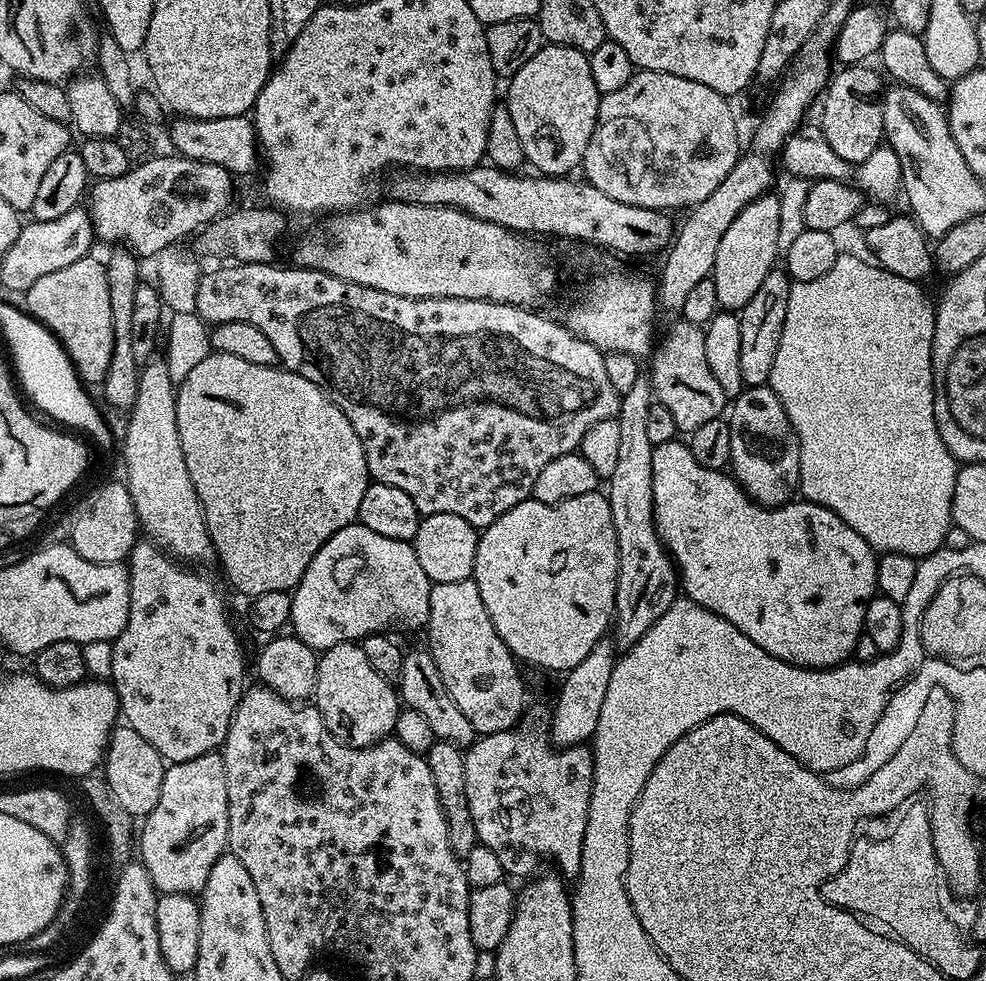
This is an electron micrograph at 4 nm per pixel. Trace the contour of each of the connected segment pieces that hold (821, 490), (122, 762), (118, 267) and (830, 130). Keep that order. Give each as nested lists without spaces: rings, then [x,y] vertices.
[[[837,255],[834,266],[830,266],[830,270],[826,270],[826,274],[822,274],[822,278],[814,278],[814,282],[795,282],[790,290],[790,303],[786,306],[786,322],[782,326],[782,338],[778,342],[778,354],[774,354],[774,370],[770,370],[770,378],[768,384],[774,390],[774,394],[778,394],[778,402],[782,402],[782,410],[786,410],[786,418],[790,418],[790,422],[796,431],[796,437],[800,443],[800,491],[799,495],[803,499],[817,504],[823,508],[829,508],[834,514],[838,514],[838,518],[842,518],[842,522],[846,522],[846,526],[850,526],[850,530],[858,530],[858,534],[862,534],[862,538],[866,538],[866,542],[877,553],[883,554],[888,552],[897,552],[898,554],[908,555],[913,558],[923,558],[931,554],[931,552],[939,552],[945,547],[945,540],[949,528],[953,527],[952,523],[952,499],[954,498],[954,486],[956,485],[956,473],[958,471],[958,461],[950,454],[950,450],[946,450],[946,442],[942,442],[942,434],[938,434],[938,426],[934,418],[934,378],[932,377],[932,343],[934,342],[934,322],[936,321],[936,304],[928,301],[926,293],[920,289],[921,285],[914,280],[907,280],[901,276],[896,276],[892,272],[887,272],[885,268],[873,262],[871,259],[863,260],[860,256],[844,256]]]
[[[117,726],[108,739],[108,751],[102,761],[102,775],[114,798],[128,811],[133,818],[149,816],[158,806],[158,798],[162,794],[162,778],[166,761],[164,757],[138,734],[138,730],[127,726]]]
[[[120,246],[103,261],[106,270],[106,282],[110,286],[110,318],[114,326],[114,350],[110,354],[110,370],[106,374],[102,391],[104,396],[116,408],[131,409],[134,398],[138,394],[138,361],[134,354],[132,341],[132,319],[134,318],[134,294],[142,283],[140,264],[135,252]]]
[[[863,63],[844,66],[829,79],[822,93],[824,109],[820,112],[818,127],[823,132],[830,150],[851,164],[861,164],[881,147],[884,140],[884,106],[882,103],[881,73],[864,68]]]

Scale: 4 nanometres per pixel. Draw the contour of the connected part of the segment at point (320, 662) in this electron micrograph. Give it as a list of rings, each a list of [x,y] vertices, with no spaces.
[[[359,643],[339,644],[323,649],[319,653],[316,665],[318,666],[318,682],[314,693],[314,706],[322,714],[326,722],[326,730],[334,734],[336,740],[349,744],[351,748],[368,748],[377,744],[379,740],[387,740],[395,733],[396,719],[402,707],[402,701],[394,687],[393,681],[387,680],[370,662],[360,648]]]

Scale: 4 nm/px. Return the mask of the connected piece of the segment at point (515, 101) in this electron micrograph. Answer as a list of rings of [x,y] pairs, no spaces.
[[[545,43],[507,84],[506,107],[518,129],[525,161],[545,176],[564,178],[575,173],[572,171],[584,163],[602,99],[598,86],[594,86],[594,74],[590,74],[588,56],[565,44]]]

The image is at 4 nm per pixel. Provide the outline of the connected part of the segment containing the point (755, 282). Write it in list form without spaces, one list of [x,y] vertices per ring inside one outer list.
[[[765,194],[747,204],[742,214],[734,218],[730,230],[726,230],[726,235],[718,245],[718,258],[714,258],[714,270],[710,279],[714,282],[714,290],[718,293],[720,307],[725,312],[739,313],[740,309],[746,306],[746,302],[754,298],[758,286],[762,286],[766,274],[770,274],[777,263],[778,253],[782,248],[780,200],[772,195]]]

